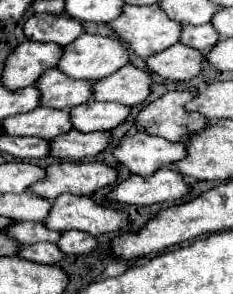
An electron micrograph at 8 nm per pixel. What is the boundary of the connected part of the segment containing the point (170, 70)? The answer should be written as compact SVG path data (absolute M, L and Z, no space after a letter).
M177 43L159 55L151 55L145 61L153 73L169 81L193 79L203 71L203 65L205 65L203 51L191 49L183 43Z

